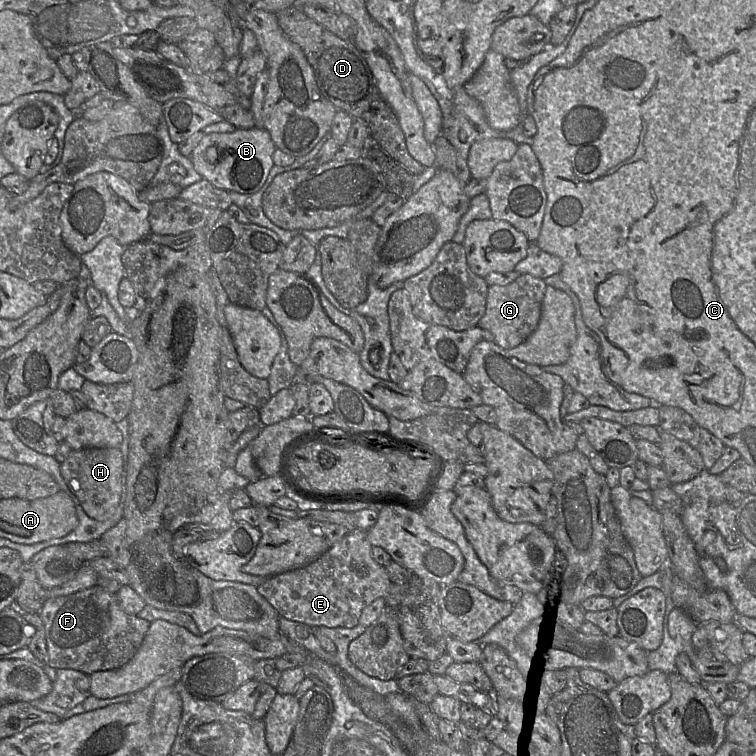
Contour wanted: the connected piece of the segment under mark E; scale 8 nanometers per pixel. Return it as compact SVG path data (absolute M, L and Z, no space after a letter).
M359 528L347 533L310 564L268 577L257 587L281 617L313 626L353 628L362 610L389 590L391 580L383 565L371 557L367 531Z

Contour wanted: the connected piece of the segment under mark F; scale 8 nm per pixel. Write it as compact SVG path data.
M98 585L45 600L39 615L45 629L46 664L55 669L78 670L86 675L125 665L140 648L151 624L138 615L125 613L117 594Z

